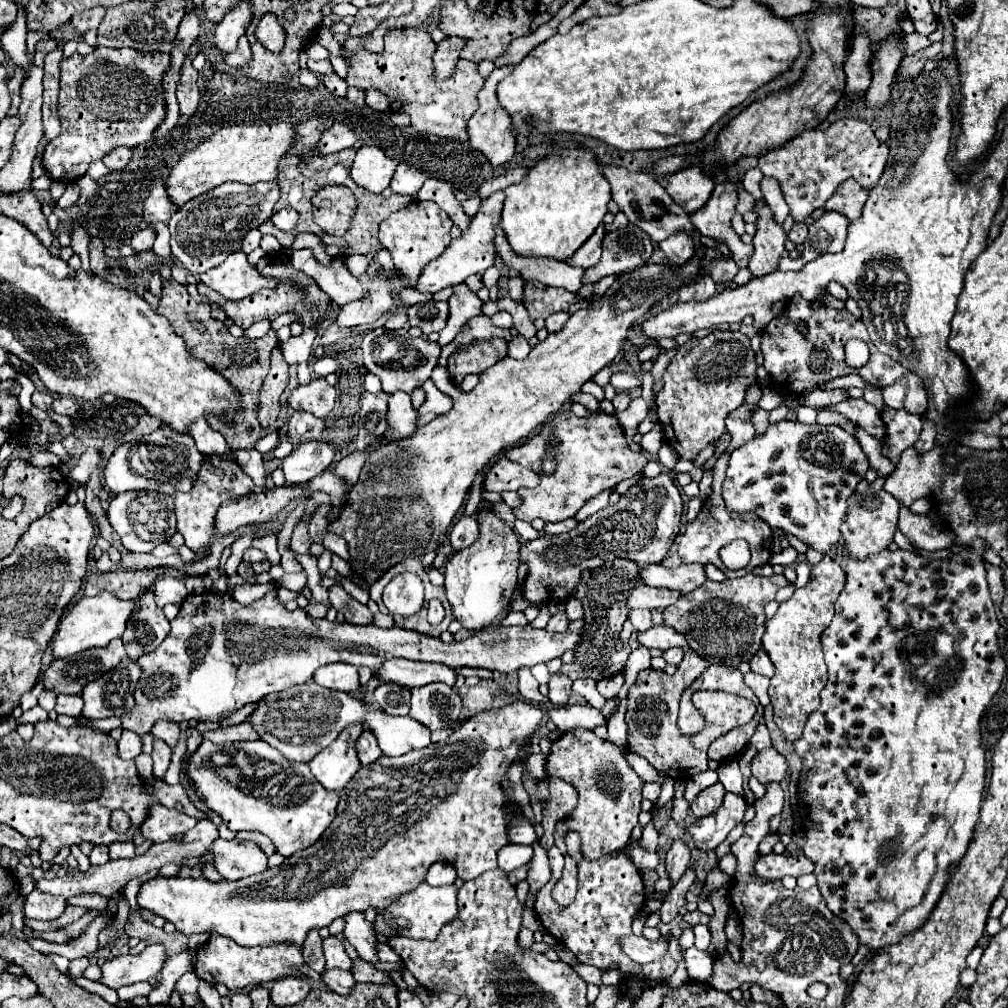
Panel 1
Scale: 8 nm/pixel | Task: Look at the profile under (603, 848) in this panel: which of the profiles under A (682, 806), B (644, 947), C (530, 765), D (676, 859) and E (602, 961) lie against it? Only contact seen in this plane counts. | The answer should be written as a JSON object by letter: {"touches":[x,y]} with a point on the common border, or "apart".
{"A":"apart","B":"apart","C":{"touches":[545,766]},"D":"apart","E":{"touches":[557,901]}}

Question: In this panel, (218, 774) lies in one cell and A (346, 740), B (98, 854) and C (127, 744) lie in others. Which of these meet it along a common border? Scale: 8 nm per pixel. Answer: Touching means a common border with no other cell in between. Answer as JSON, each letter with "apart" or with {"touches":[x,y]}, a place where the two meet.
{"A":{"touches":[319,781]},"B":"apart","C":"apart"}

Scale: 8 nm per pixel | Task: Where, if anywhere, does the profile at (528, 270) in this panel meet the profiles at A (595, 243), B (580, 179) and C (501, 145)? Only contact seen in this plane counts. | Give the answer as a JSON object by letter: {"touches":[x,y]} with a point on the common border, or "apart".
{"A":{"touches":[574,265]},"B":{"touches":[525,256]},"C":"apart"}

